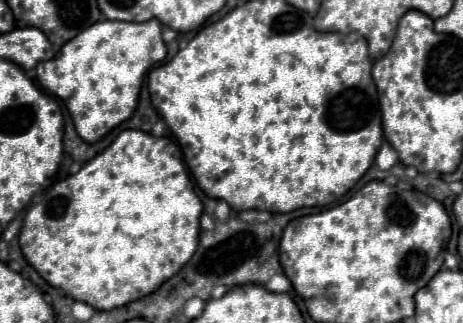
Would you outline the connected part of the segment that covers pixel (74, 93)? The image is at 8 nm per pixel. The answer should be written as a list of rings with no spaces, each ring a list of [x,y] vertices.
[[[104,20],[68,40],[52,60],[40,62],[36,66],[36,78],[46,92],[66,102],[80,138],[96,142],[132,116],[146,72],[156,62],[164,60],[164,56],[166,44],[162,40],[162,26],[158,20]]]

